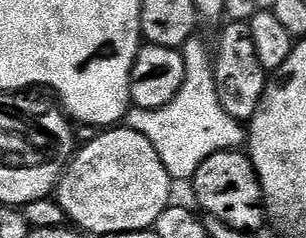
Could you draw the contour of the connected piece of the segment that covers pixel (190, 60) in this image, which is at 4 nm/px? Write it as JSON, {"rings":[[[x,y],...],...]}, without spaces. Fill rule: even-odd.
{"rings":[[[195,37],[187,41],[180,49],[186,66],[184,85],[180,85],[180,93],[172,97],[168,105],[151,111],[131,110],[128,125],[148,141],[152,141],[152,149],[160,153],[160,161],[164,161],[164,169],[168,169],[171,180],[193,180],[196,169],[212,157],[212,153],[232,151],[241,148],[247,142],[248,135],[243,124],[228,113],[224,113],[224,105],[220,105],[220,97],[216,93],[214,80],[215,60],[212,51]]]}

